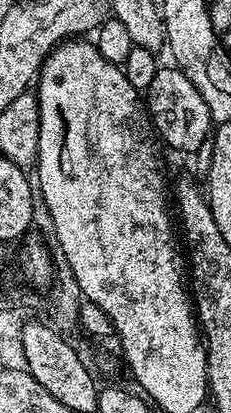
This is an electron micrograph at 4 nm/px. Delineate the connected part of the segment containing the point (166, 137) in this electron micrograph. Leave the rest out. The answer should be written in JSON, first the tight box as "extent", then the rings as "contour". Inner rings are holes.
{"extent":[144,65,212,150],"contour":[[[163,65],[156,72],[144,91],[144,106],[157,137],[163,143],[166,141],[174,150],[198,150],[205,142],[207,145],[212,134],[210,109],[190,77],[181,68],[170,66]]]}

